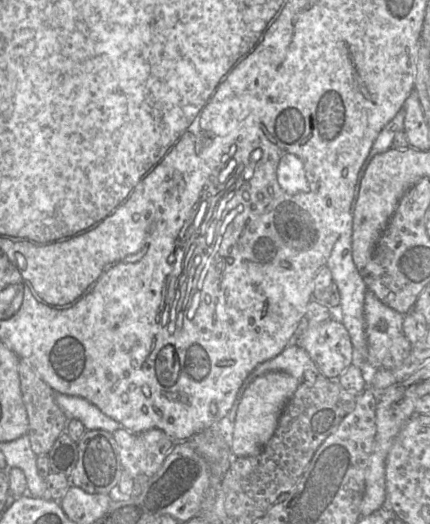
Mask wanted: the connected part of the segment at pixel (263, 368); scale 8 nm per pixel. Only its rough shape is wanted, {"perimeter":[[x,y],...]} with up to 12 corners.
{"perimeter":[[297,343],[259,364],[241,386],[226,415],[236,419],[243,393],[255,378],[272,371],[303,381],[311,358]]}

